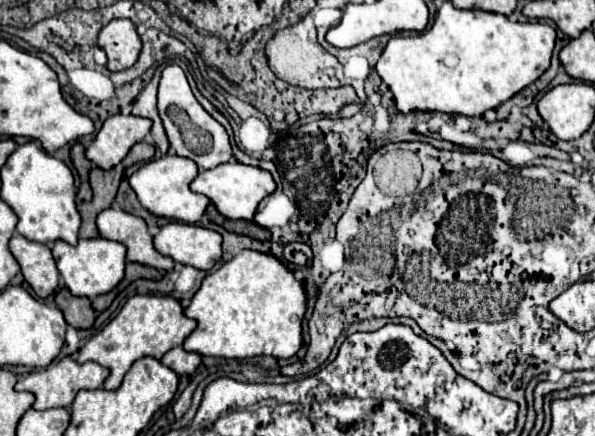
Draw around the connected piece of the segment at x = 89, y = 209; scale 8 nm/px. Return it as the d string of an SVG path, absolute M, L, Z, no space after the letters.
M92 167L90 171L90 187L94 191L94 199L88 205L80 205L80 215L82 215L82 227L80 227L80 237L82 239L92 239L98 237L96 229L96 215L102 209L108 209L116 197L116 169L104 171L100 167Z

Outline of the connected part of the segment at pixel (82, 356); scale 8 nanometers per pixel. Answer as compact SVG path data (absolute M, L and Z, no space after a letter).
M134 295L126 301L120 313L94 337L86 341L86 345L78 351L78 363L94 361L106 369L110 369L108 379L104 381L104 389L118 389L124 375L132 367L134 361L142 357L162 359L162 355L178 345L196 329L196 321L184 317L182 305L168 295Z

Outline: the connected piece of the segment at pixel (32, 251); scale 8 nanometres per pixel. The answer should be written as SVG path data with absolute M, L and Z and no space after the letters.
M14 233L10 239L10 251L22 267L26 283L34 289L38 297L48 297L58 287L58 269L52 257L52 251L44 243L28 241L22 235Z

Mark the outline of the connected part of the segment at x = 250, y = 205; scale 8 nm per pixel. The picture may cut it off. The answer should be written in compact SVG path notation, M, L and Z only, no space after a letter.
M230 159L228 163L222 163L218 167L214 167L214 169L208 169L208 171L202 169L196 175L196 179L190 183L190 189L196 191L196 193L206 195L224 217L252 221L258 203L266 195L274 193L276 183L274 183L274 179L272 179L272 175L268 171L262 171L262 169L250 167L250 165L242 165L236 159Z

